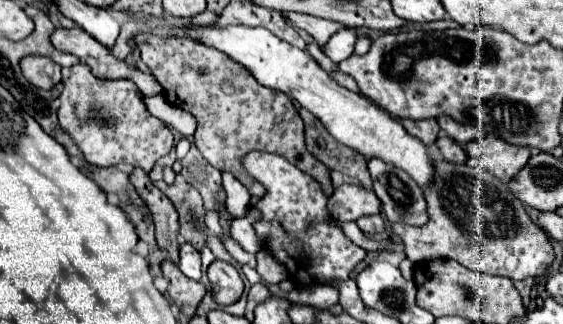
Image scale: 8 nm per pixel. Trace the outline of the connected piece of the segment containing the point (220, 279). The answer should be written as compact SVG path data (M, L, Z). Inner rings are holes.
M213 261L207 269L207 277L211 281L213 299L219 305L231 305L243 295L243 281L233 265L225 261Z

